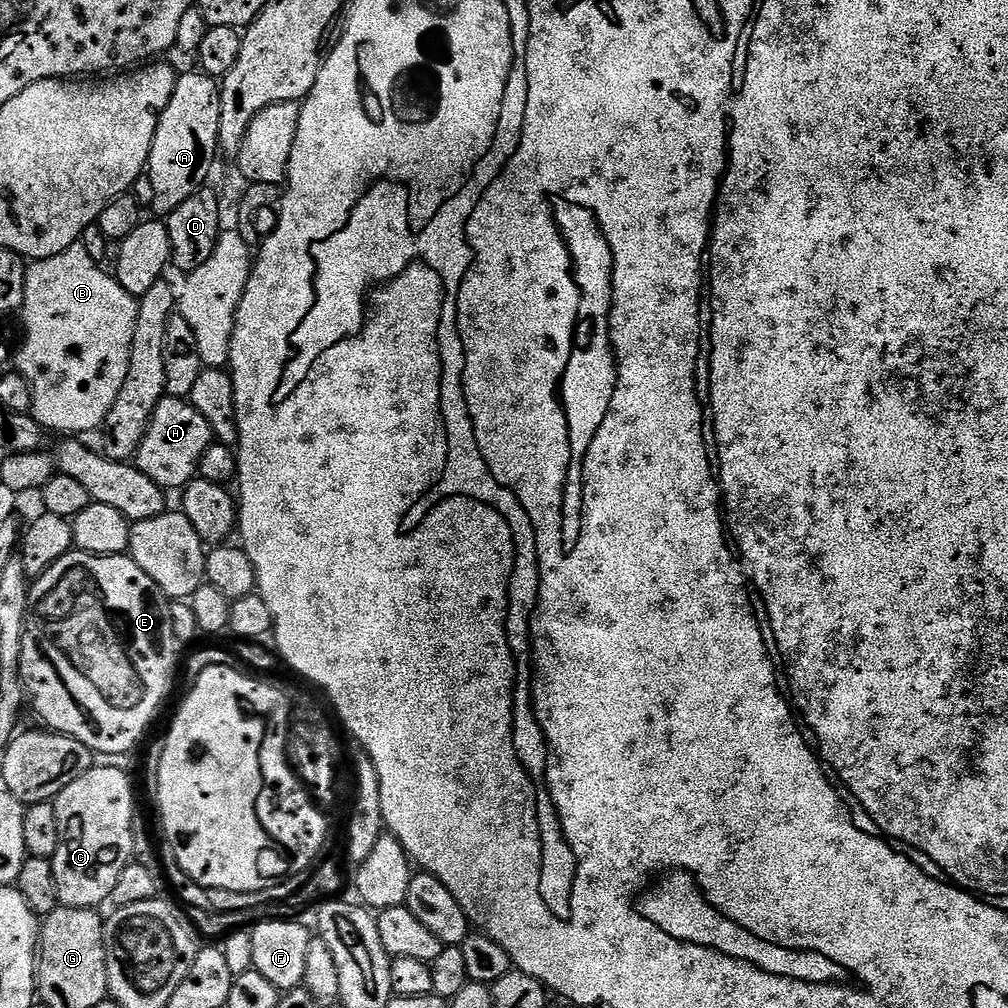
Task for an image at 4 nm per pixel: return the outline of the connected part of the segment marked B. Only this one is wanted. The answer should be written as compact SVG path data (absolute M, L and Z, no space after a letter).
M77 242L73 244L72 247L62 250L62 254L54 254L45 260L31 261L31 263L27 265L24 273L24 302L22 305L22 313L24 312L24 345L22 345L21 348L18 348L18 351L15 353L14 368L15 371L20 373L20 375L27 378L27 380L30 382L30 386L32 387L32 410L30 414L39 422L40 427L47 430L49 433L64 432L60 434L84 434L80 432L92 432L95 430L95 428L103 429L105 427L108 415L110 414L110 410L114 406L114 402L122 390L122 382L126 382L126 370L130 370L130 346L134 342L134 326L138 322L138 300L137 297L132 296L126 291L125 288L123 288L123 286L118 283L115 275L113 275L111 271L103 272L102 269L104 268L101 267L99 263L96 263L93 258L90 258L89 254L86 254L86 250L83 248L82 244Z

